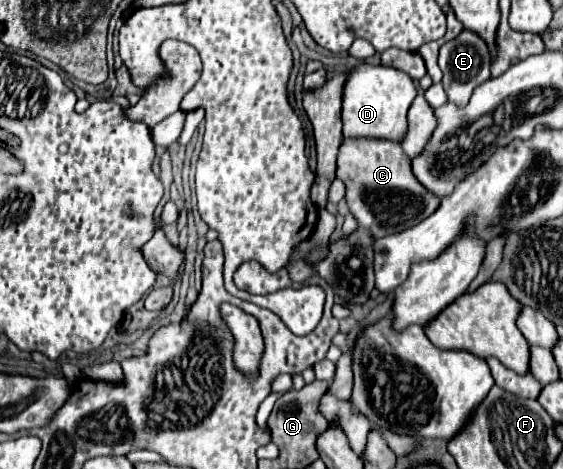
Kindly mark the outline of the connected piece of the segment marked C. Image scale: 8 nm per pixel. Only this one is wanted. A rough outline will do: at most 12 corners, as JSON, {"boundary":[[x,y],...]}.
{"boundary":[[344,139],[336,177],[376,239],[440,199],[388,139]]}

